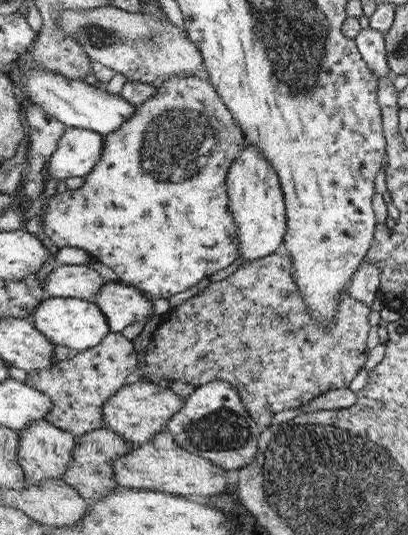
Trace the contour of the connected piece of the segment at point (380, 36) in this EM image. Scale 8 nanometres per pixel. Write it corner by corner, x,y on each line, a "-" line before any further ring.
371,28
362,29
361,33
354,37
362,57
378,79
391,75
389,71
390,61
384,50
384,32

